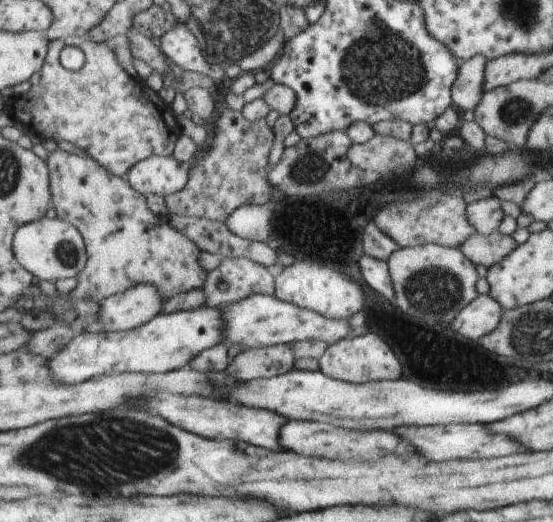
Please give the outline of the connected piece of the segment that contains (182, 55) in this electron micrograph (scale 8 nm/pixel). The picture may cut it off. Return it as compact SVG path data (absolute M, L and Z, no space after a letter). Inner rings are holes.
M178 23L170 31L166 31L160 37L160 47L164 56L185 71L203 73L220 80L220 83L228 83L227 64L217 65L216 67L212 67L210 63L206 65L204 55L198 47L198 41L192 33L193 31L186 29L186 25L179 25Z

